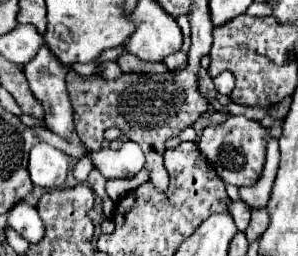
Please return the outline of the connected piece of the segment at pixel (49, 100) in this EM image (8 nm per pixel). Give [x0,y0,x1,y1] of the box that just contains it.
[24,42,74,142]

